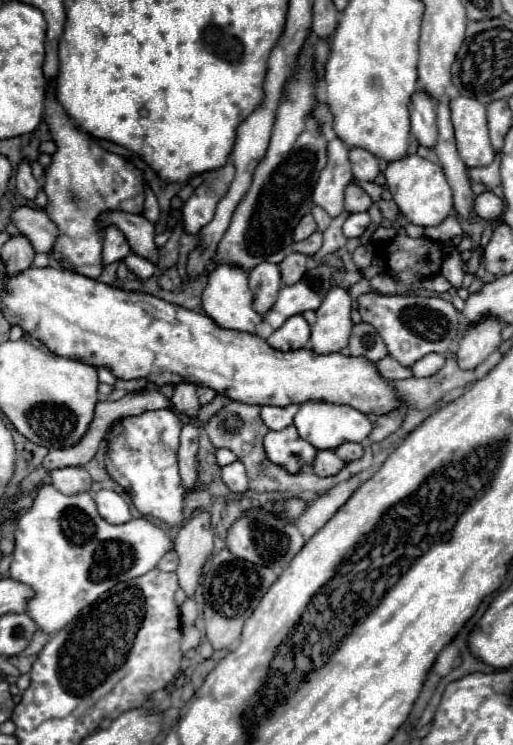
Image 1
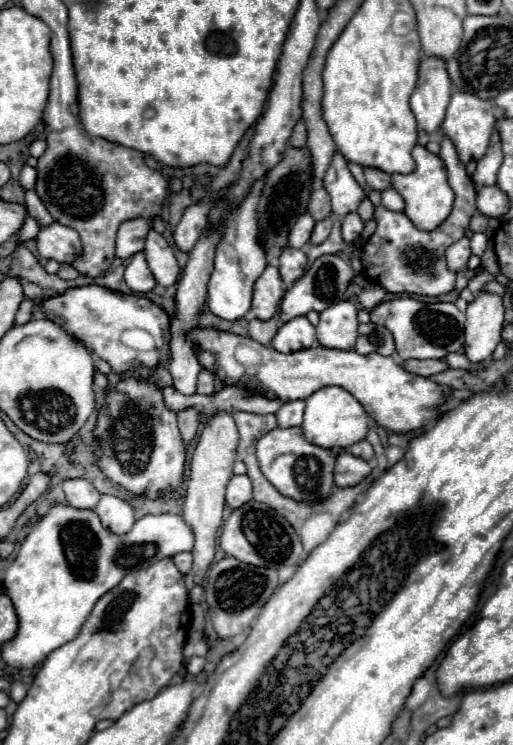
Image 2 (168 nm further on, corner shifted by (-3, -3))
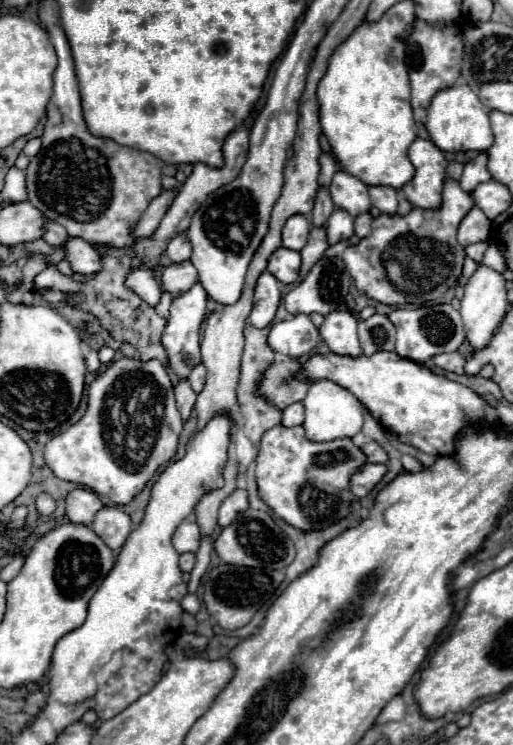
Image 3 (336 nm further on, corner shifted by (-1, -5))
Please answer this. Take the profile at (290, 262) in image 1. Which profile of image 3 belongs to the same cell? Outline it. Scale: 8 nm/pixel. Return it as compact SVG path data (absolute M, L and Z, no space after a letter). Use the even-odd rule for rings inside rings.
M278 248L268 262L270 274L274 274L282 284L292 284L298 278L300 270L300 252L288 250L288 248Z

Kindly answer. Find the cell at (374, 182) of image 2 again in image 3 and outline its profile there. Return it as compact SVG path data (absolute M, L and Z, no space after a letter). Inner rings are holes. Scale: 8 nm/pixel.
M370 186L370 200L384 214L396 214L398 198L400 198L398 190L390 186Z

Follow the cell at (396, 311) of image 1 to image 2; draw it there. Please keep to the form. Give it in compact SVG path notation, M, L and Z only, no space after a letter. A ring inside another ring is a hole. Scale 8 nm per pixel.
M396 298L390 302L378 304L370 318L374 324L386 326L396 342L396 352L402 360L410 358L444 358L450 352L458 352L464 344L464 314L454 304L426 304L414 298Z

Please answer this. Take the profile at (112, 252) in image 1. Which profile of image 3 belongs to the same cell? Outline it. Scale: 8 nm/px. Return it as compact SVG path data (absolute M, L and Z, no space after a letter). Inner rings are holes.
M164 190L158 198L154 198L154 202L150 202L150 206L146 208L146 212L142 214L142 218L134 224L134 228L132 228L132 232L130 232L130 234L134 236L134 242L138 242L138 240L142 240L142 238L148 238L148 236L152 236L152 234L156 232L160 220L164 218L166 210L170 208L174 196L176 196L174 192Z

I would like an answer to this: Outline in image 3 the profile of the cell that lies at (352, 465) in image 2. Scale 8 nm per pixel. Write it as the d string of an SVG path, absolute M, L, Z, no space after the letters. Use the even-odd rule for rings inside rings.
M362 464L350 478L350 492L356 498L366 496L384 476L386 464Z

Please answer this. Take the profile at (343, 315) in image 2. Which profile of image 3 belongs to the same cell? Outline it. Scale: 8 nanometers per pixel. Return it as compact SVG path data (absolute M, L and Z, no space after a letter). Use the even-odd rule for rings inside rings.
M348 308L334 310L328 316L324 316L324 322L320 326L320 336L324 344L330 348L330 352L340 356L362 354L362 348L356 336L356 324L358 324L358 318Z

